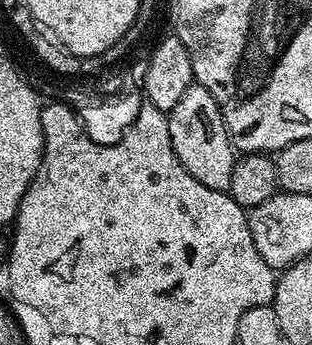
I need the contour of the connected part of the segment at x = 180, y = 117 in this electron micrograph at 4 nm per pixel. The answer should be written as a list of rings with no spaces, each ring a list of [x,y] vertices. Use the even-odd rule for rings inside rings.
[[[192,82],[189,90],[181,94],[177,106],[167,113],[169,122],[169,142],[173,142],[173,154],[201,182],[201,186],[209,186],[209,190],[227,192],[233,182],[233,170],[237,153],[231,146],[231,136],[227,132],[225,122],[221,118],[219,103],[205,90],[205,86]]]

